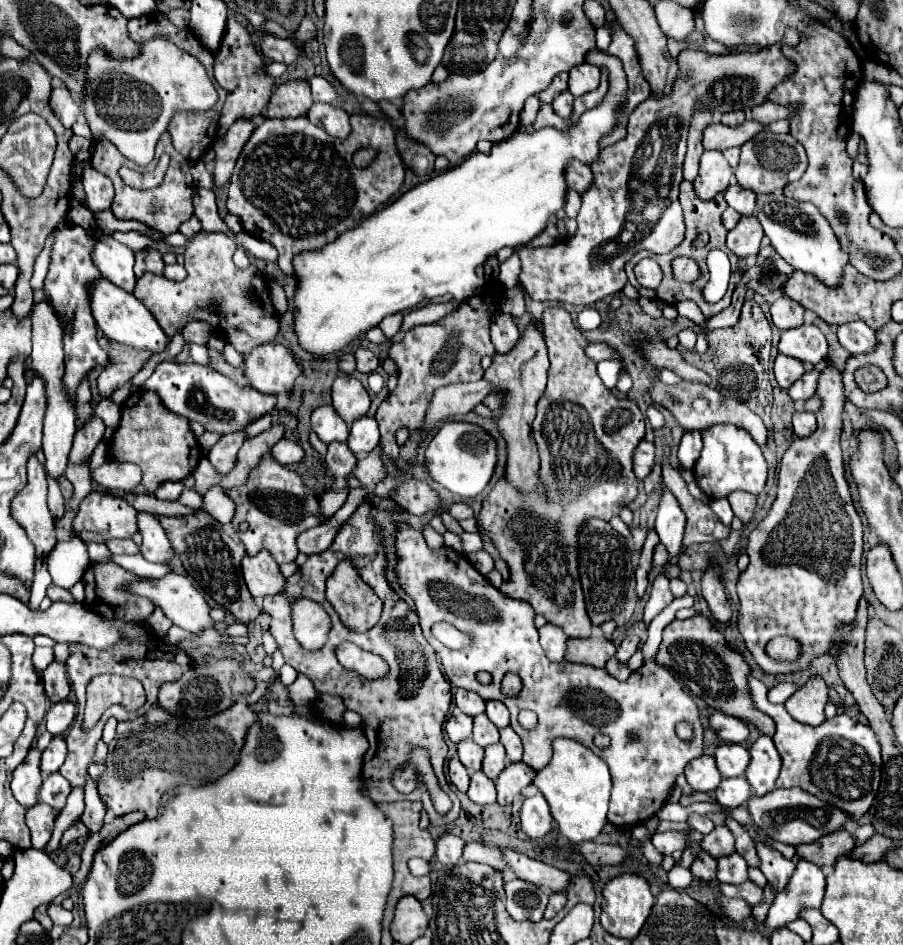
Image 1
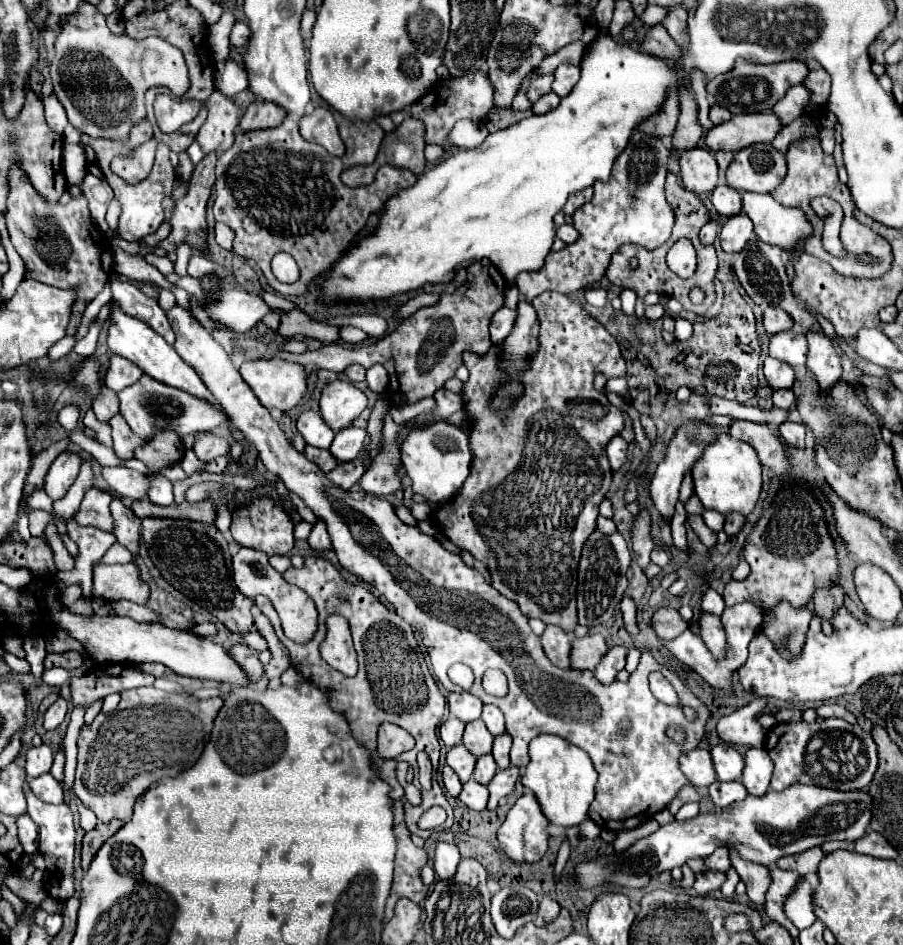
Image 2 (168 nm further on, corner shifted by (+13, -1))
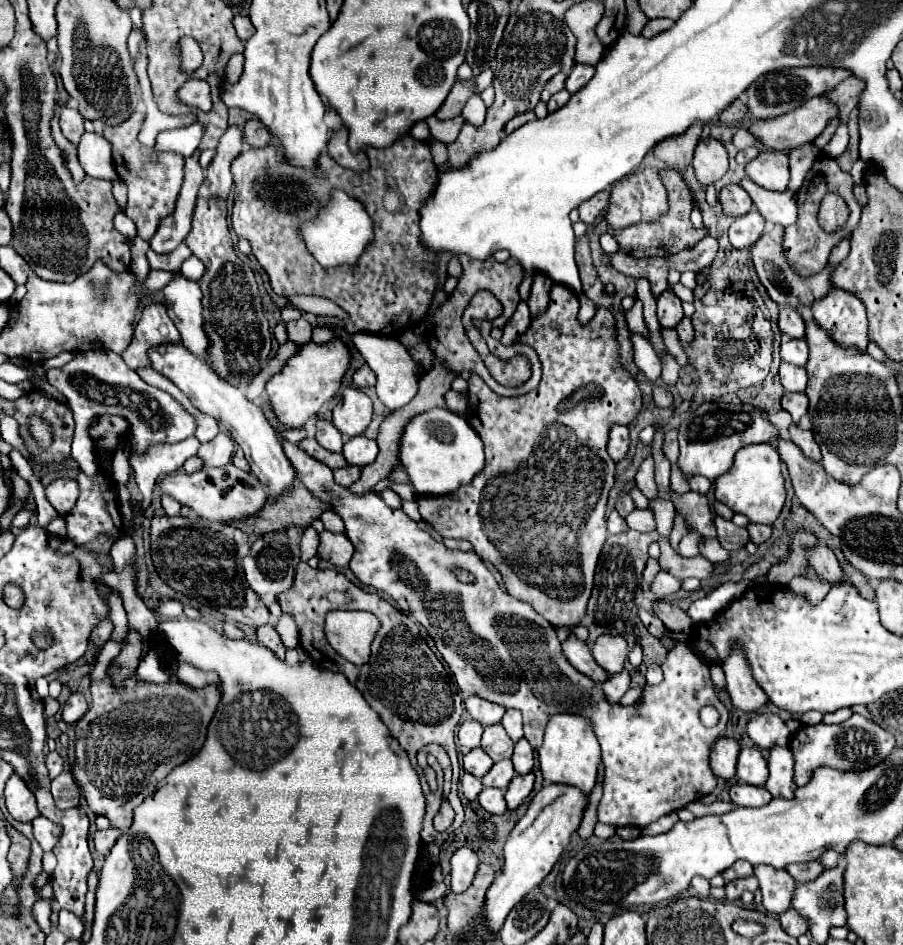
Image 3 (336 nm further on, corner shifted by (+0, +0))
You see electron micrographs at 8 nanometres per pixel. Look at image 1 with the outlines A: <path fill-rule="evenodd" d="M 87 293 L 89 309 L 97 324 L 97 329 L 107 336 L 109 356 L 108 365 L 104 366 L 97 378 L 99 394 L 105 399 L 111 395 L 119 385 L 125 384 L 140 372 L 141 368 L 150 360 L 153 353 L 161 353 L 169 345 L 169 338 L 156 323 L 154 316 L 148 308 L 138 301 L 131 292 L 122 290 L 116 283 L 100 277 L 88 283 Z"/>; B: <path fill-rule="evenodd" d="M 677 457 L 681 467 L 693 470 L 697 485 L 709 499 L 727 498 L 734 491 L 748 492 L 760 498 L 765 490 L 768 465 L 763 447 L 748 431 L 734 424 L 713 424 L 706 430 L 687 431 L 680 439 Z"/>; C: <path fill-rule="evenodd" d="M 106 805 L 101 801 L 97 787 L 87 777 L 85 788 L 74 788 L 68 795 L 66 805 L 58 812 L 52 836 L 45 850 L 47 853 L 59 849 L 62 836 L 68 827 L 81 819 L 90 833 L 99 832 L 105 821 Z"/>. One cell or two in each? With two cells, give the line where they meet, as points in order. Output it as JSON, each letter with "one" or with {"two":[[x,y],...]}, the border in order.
{"A":{"two":[[109,340],[134,345],[138,348],[147,348],[153,352]]},"B":{"two":[[701,431],[700,437],[703,446],[692,467],[693,469]]},"C":{"two":[[84,789],[84,806],[81,818]]}}

